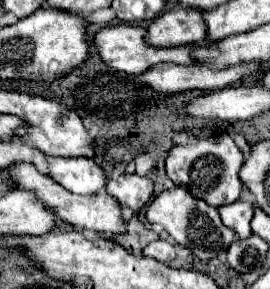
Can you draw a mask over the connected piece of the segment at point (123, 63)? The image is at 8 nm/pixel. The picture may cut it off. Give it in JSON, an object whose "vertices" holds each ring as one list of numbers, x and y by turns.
{"vertices":[[117,24,111,28,103,28,95,34,93,44,103,60,103,64,107,64,113,70,125,72,125,74,141,74,147,68,151,68,151,64,159,64,159,62,173,62,173,64,191,64,189,58,189,50,193,46,183,46,183,48,151,48,143,42,143,34,145,28,141,26,133,26,133,24]]}

